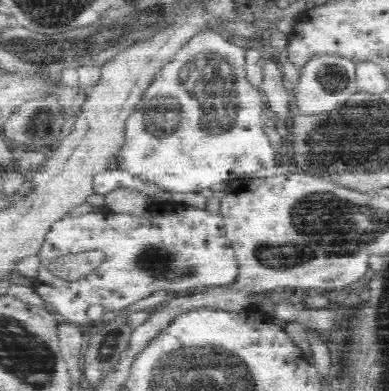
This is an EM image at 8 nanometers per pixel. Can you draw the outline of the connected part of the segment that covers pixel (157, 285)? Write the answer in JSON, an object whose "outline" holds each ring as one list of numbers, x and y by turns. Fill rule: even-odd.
{"outline":[[186,208,184,212,172,212,172,214,160,214,160,212,146,212,142,216,130,216,128,214,78,214,78,216,64,216,58,220,46,234,40,252,37,254,40,266,33,278,33,290,54,306,60,314,60,318,74,324,89,326,90,320,85,313,90,306,98,304,108,311,115,311,127,307,142,298,148,298,154,292,166,290,170,296,176,296,178,292,202,288,202,286,224,286,233,284,240,274,239,262,236,253,232,249,225,232,225,221,222,212,210,212,206,208],[100,251,104,258,84,277,67,282,50,273,47,264,55,258,69,254]]}

